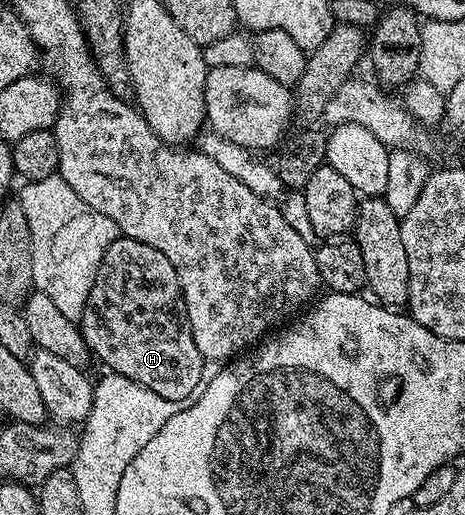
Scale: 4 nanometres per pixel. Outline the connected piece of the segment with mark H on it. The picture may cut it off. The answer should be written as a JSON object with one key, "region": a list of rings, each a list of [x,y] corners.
{"region":[[[116,238],[114,244],[106,248],[106,256],[102,256],[94,288],[90,288],[78,325],[89,350],[108,365],[111,373],[126,376],[134,380],[134,384],[142,384],[142,388],[150,388],[150,392],[158,392],[158,396],[179,403],[191,399],[201,389],[206,360],[202,352],[198,352],[198,344],[194,344],[190,332],[178,272],[174,272],[174,264],[170,264],[158,248],[150,248],[150,244],[142,244],[142,240]]]}

